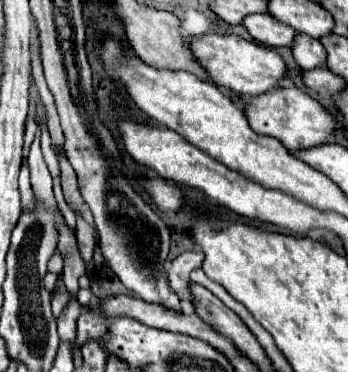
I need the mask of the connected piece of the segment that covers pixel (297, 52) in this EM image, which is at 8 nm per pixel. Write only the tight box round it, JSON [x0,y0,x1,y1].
[291,33,327,71]

